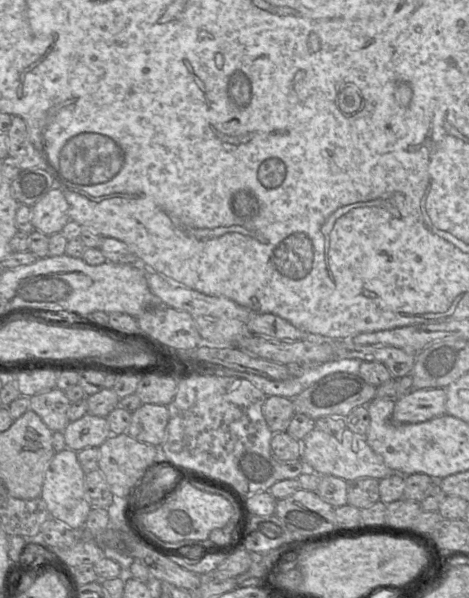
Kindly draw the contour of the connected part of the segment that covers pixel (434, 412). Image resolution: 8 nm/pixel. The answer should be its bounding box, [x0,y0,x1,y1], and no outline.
[392,388,445,424]

